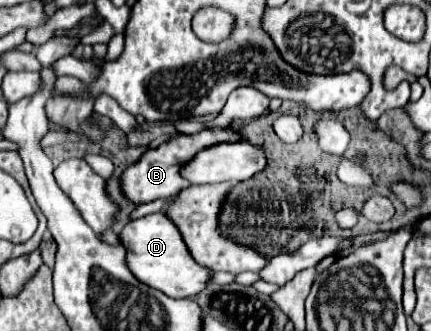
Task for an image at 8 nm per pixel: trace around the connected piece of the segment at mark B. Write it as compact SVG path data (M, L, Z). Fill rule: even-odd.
M213 127L213 129L203 129L199 133L193 133L193 135L177 135L165 143L161 143L157 149L151 149L151 151L145 151L143 157L129 165L125 171L123 171L123 191L125 195L141 205L141 203L149 203L149 201L155 201L155 199L173 199L177 197L183 189L187 189L191 183L187 179L181 177L179 169L199 151L211 147L211 145L217 145L217 143L235 143L239 141L241 135L237 129L219 129L219 127Z

